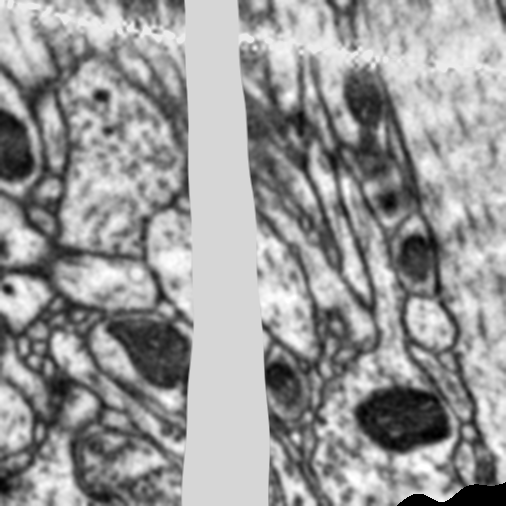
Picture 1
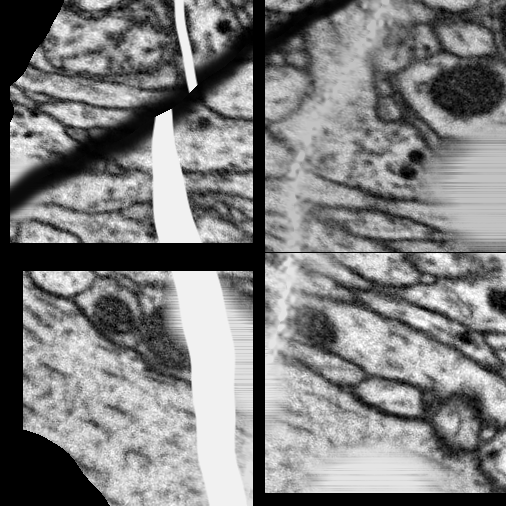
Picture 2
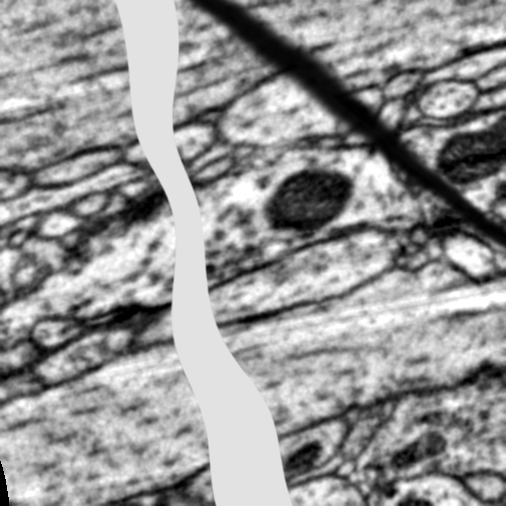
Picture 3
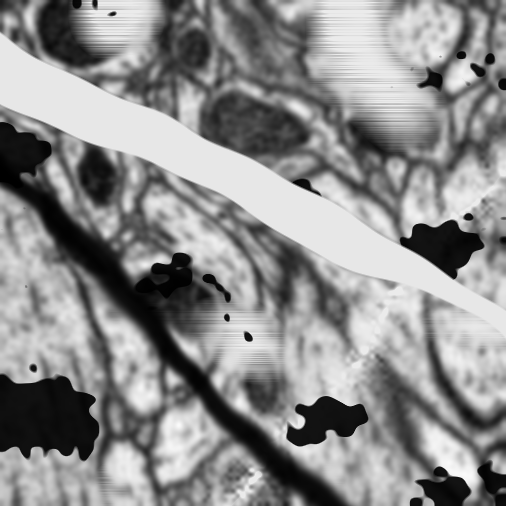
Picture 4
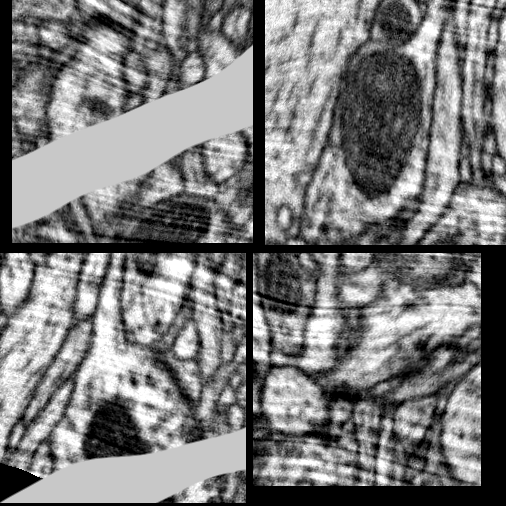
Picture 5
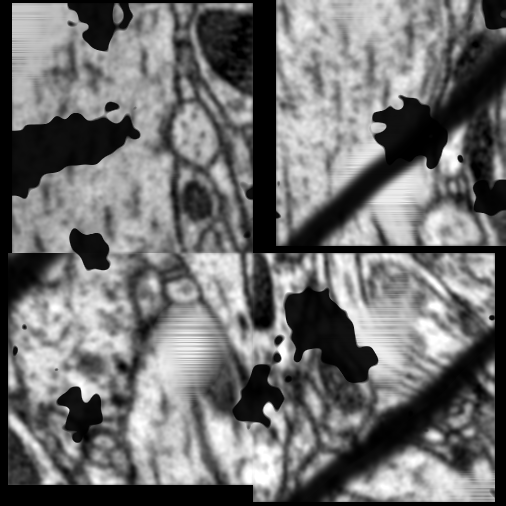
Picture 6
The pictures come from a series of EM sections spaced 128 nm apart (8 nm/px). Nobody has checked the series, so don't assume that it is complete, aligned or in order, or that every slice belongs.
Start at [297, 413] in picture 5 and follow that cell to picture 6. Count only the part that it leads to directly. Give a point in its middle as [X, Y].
[215, 255]

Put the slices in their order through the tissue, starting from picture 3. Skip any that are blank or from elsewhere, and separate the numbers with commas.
3, 4, 6, 1, 2, 5

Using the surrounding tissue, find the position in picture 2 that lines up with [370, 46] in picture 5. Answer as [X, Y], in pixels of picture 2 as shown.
[129, 352]

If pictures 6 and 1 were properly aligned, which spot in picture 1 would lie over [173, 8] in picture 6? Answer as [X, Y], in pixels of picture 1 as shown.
[483, 432]

